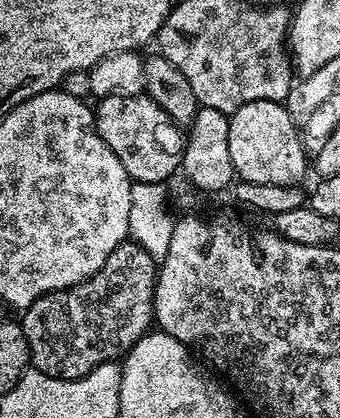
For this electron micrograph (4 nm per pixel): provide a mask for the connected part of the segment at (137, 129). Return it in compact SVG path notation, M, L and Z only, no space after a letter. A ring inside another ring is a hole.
M104 94L99 97L99 100L100 105L95 105L94 108L96 129L106 142L106 146L110 146L110 150L114 150L114 154L118 154L118 162L122 162L126 174L132 177L133 181L164 182L167 181L167 176L178 172L182 164L186 136L181 125L172 120L171 115L166 114L166 110L162 110L162 106L158 106L158 102L154 102L147 94L134 96Z

